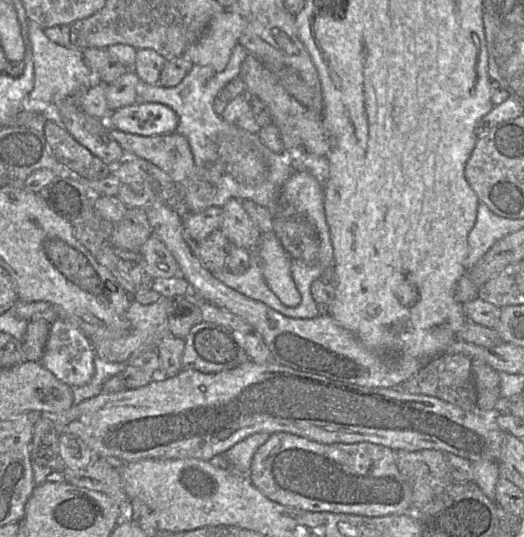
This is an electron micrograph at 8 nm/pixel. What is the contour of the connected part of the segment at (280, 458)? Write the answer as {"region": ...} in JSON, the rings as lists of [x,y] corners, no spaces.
{"region":[[[273,433],[254,454],[249,480],[268,499],[310,512],[366,517],[410,512],[412,488],[398,470],[396,451],[370,442],[323,444],[291,433]]]}

